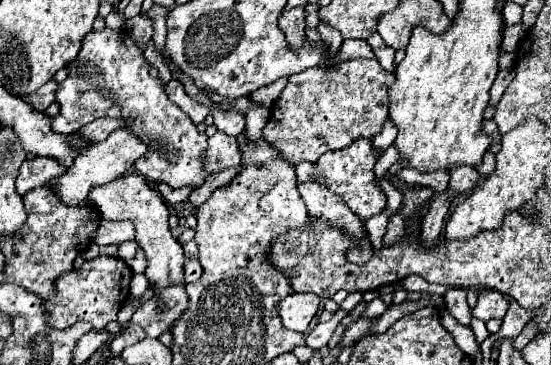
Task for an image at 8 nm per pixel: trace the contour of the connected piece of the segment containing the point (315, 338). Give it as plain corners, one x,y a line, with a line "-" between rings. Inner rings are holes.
337,311
333,317
331,317
331,321
327,321
327,323
317,323
315,325
315,329
305,337
305,345
307,347
311,347
311,349
321,349
321,347
325,347
327,343
329,343
329,339
331,339
331,335
333,335
333,331
337,329
337,325
341,323
341,319
347,315
347,311

